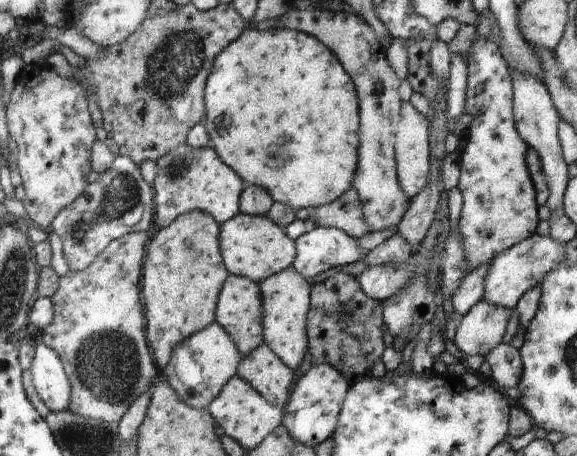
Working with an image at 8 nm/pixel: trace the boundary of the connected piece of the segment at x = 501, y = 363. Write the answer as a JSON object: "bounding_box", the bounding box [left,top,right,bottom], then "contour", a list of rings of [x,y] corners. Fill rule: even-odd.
{"bounding_box":[485,342,524,390],"contour":[[[502,342],[488,352],[485,360],[490,364],[491,376],[501,388],[509,390],[518,386],[524,372],[518,349]]]}

